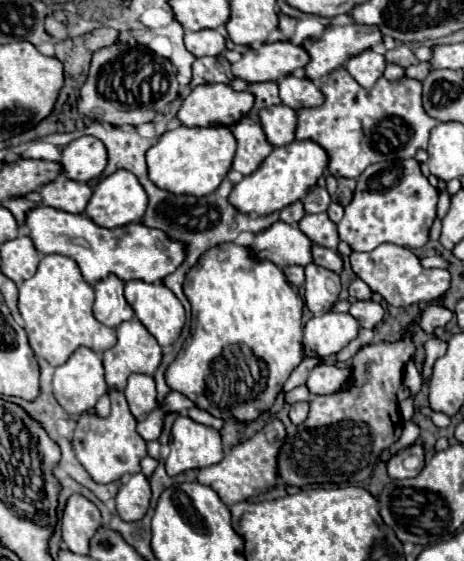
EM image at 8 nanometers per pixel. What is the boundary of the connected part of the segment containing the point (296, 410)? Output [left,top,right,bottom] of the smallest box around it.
[290,403,308,425]

